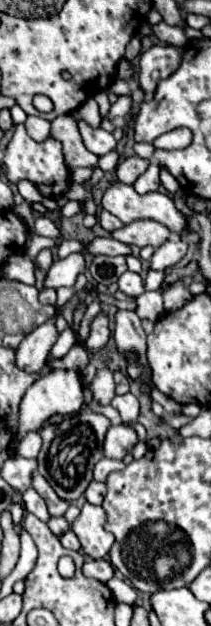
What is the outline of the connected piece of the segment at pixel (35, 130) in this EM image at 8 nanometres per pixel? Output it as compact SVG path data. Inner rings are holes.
M29 116L27 122L25 122L25 128L27 128L27 134L33 140L43 142L51 132L51 122L45 120L45 118L39 118L39 116Z

